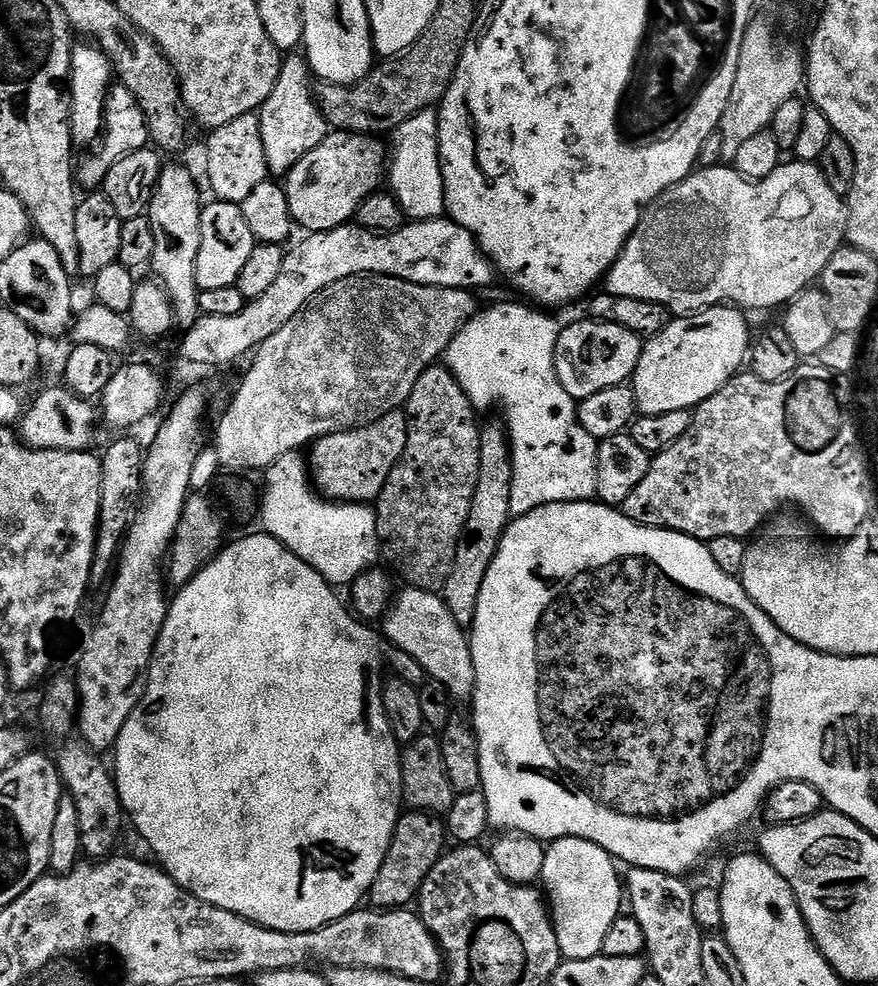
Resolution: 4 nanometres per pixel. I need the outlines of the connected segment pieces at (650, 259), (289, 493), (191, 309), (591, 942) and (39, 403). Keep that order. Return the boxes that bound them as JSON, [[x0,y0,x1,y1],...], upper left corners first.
[[607,159,849,317],[259,452,382,586],[146,163,202,330],[540,836,622,960],[18,386,97,451]]

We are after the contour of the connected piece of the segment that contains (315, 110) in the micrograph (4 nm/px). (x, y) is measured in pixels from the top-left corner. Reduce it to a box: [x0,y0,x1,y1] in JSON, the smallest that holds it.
[258,54,330,178]

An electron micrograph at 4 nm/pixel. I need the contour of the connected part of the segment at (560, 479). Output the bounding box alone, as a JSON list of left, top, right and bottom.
[442,304,598,517]

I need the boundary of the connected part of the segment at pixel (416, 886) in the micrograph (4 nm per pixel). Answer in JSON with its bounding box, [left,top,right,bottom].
[367,810,446,910]

